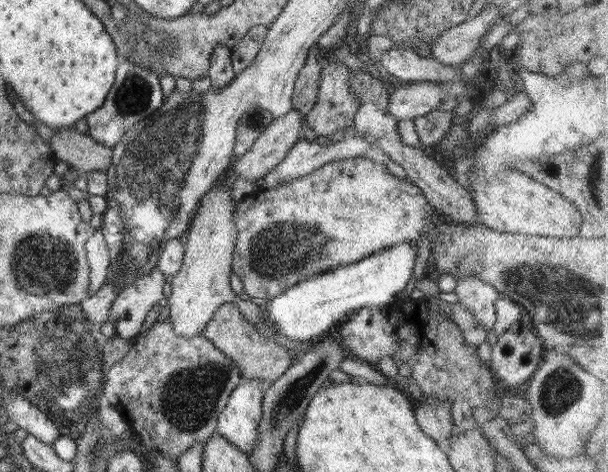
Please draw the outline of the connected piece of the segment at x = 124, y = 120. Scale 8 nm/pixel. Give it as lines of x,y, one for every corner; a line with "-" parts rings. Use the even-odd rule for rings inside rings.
119,59
114,82
105,104
95,112
84,116
88,124
87,134
99,144
111,148
122,139
129,128
139,124
163,104
163,91
158,76
129,60

